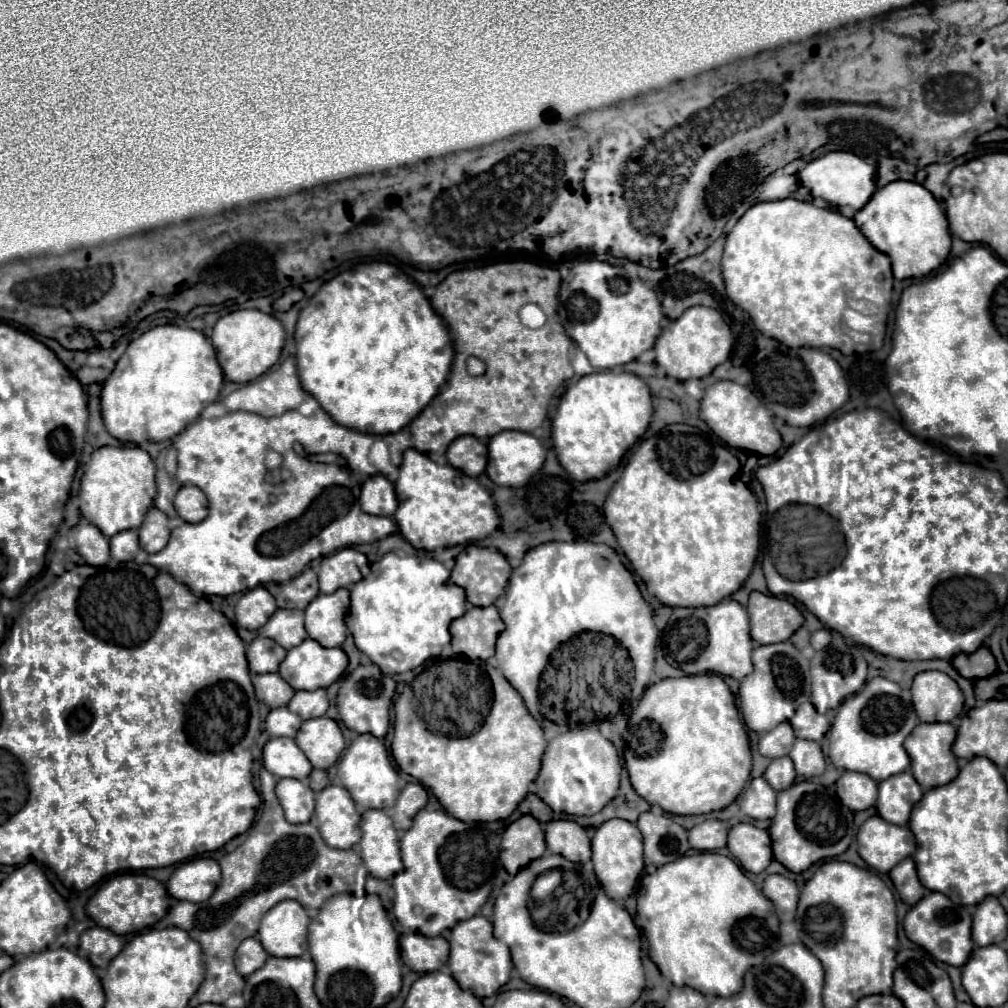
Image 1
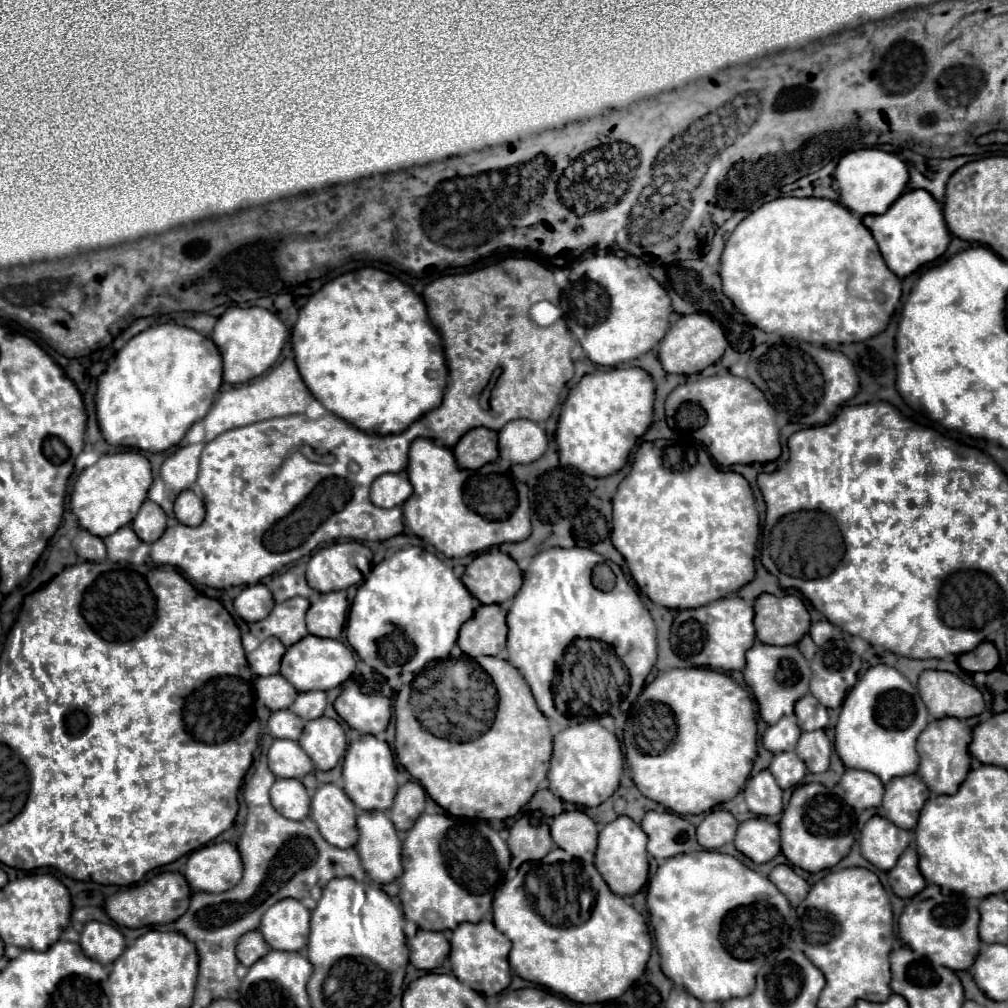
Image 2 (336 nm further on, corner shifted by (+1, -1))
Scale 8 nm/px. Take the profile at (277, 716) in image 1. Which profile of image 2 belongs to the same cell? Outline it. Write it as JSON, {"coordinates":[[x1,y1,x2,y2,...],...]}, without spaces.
{"coordinates":[[289,709,271,713,271,717,269,717,269,733,275,739,293,739,295,741,301,735,303,727,305,727,305,721,301,721,301,717,297,717]]}

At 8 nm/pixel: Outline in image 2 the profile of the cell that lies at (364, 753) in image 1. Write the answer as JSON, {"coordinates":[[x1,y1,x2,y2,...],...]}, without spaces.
{"coordinates":[[363,735,353,741,343,759,343,789,349,799,363,811,385,811,393,805,393,797,397,793,397,769,393,761,393,753,389,745,375,735]]}

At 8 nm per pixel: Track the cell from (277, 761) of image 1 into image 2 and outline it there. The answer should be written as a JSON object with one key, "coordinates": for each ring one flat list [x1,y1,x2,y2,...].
{"coordinates":[[275,739,269,747,269,769,277,777,303,779,313,771,313,761,309,761,309,755,297,745,297,741]]}

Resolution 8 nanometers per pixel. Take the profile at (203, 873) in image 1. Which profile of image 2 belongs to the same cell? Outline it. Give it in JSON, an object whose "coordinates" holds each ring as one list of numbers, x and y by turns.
{"coordinates":[[229,841,205,845,189,855,185,877,195,891,221,893,239,883,243,861,237,845]]}

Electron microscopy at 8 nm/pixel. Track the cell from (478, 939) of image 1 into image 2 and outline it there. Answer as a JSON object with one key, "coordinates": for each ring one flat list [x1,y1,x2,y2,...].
{"coordinates":[[481,920,479,923,461,923,451,937,451,969,459,981,475,989,477,993,491,997,507,989,511,983,511,969,508,955,511,949,511,941,495,929,492,920]]}

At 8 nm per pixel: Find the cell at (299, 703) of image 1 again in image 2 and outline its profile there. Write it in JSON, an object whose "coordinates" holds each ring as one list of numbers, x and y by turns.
{"coordinates":[[307,691,307,693,299,693,297,701,289,707,293,713,297,713,301,719,311,721,323,715,327,705,325,699,325,691]]}

